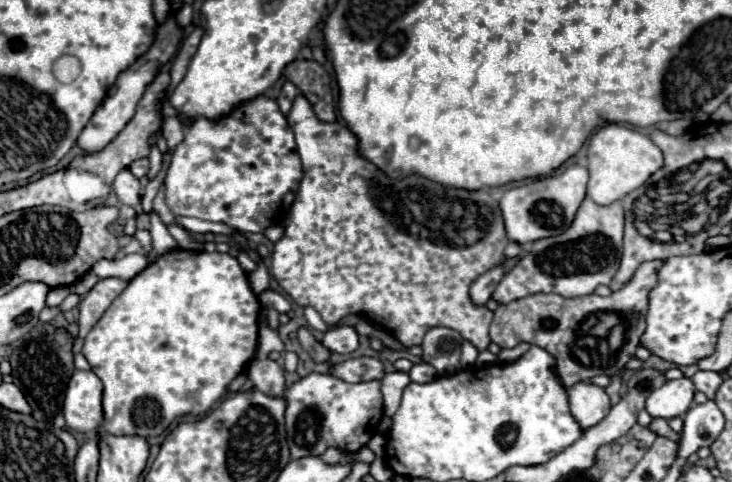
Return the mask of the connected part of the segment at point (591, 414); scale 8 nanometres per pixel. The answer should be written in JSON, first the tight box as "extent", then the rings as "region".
{"extent":[568,382,612,430],"region":[[[578,382],[568,388],[568,400],[570,412],[584,430],[598,424],[610,412],[612,406],[606,390],[592,382]]]}

